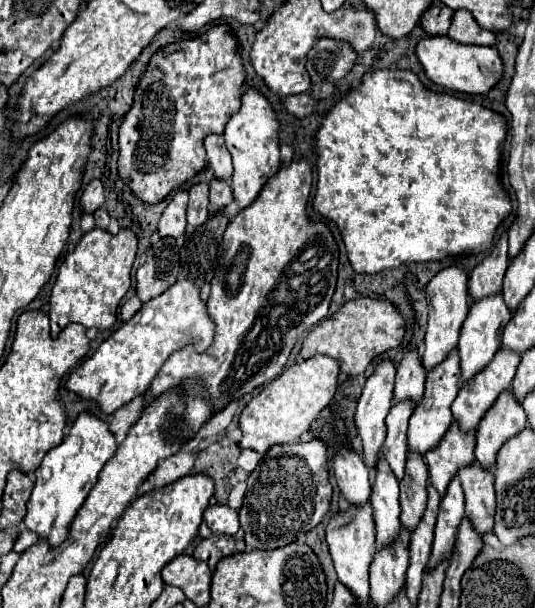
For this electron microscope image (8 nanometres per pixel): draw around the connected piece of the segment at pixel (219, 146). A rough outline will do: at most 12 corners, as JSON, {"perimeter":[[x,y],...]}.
{"perimeter":[[207,135],[207,161],[217,179],[233,175],[223,135]]}

